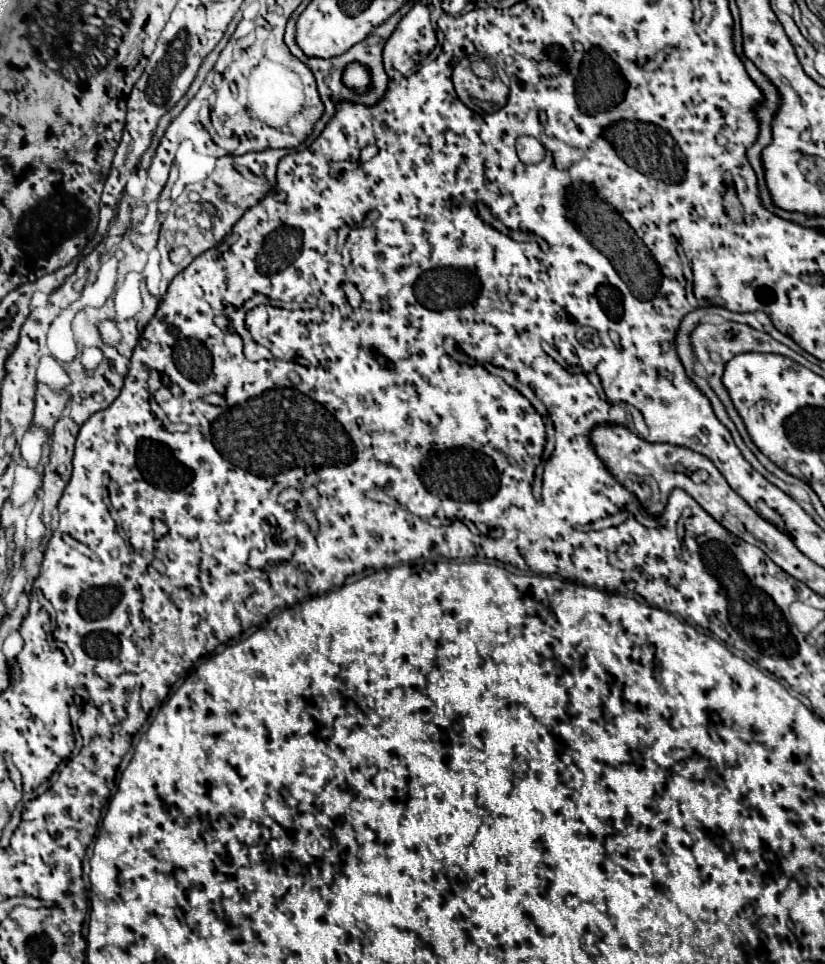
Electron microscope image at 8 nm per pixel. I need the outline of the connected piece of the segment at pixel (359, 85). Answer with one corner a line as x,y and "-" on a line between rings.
352,62
352,66
344,68
344,86
352,86
352,90
368,90
372,86
372,78
368,78
368,66
360,66
360,62

